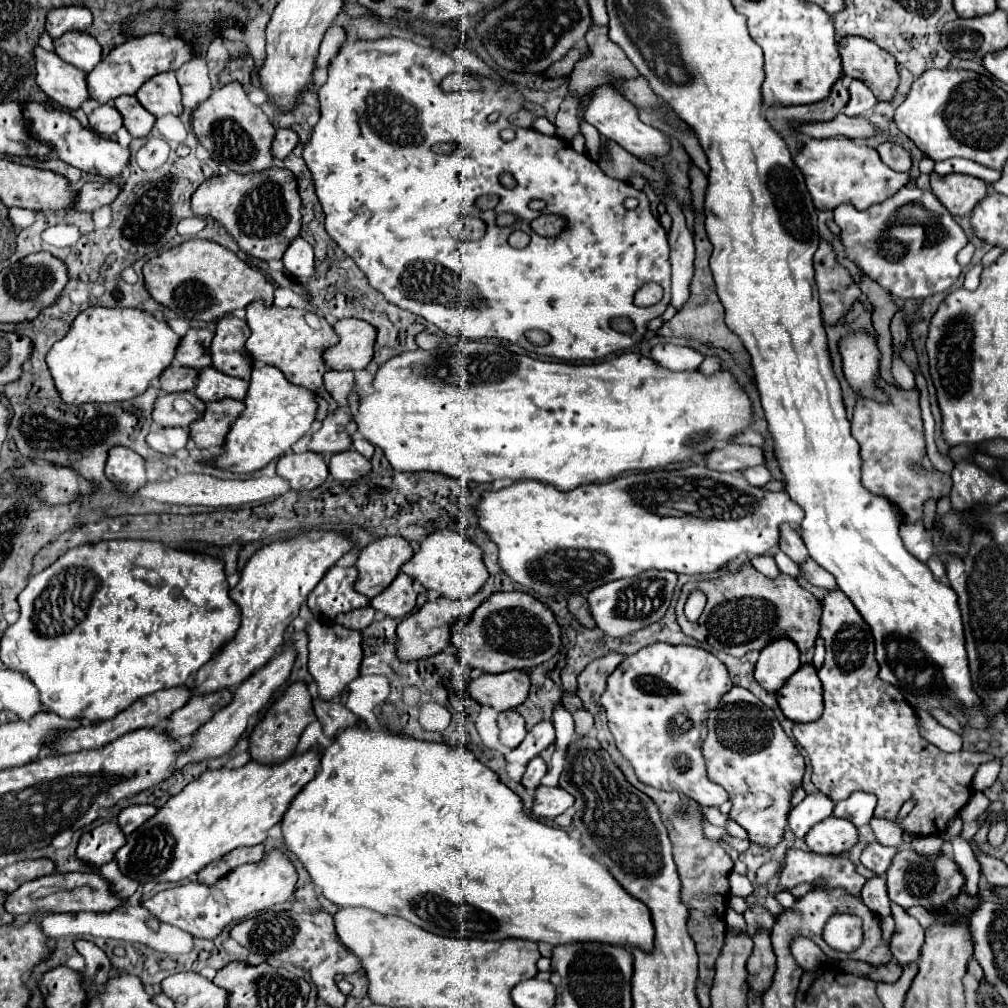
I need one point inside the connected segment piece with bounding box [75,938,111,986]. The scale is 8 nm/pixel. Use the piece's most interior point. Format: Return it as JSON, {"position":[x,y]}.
{"position":[97,965]}

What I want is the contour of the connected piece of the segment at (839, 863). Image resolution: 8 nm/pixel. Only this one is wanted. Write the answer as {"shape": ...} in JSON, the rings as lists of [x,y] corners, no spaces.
{"shape":[[[791,848],[791,850],[787,850],[785,860],[783,860],[779,886],[783,890],[791,890],[791,888],[795,888],[803,882],[809,882],[813,888],[819,888],[819,890],[843,888],[847,894],[861,898],[861,890],[863,890],[867,880],[857,872],[855,864],[845,856],[821,856],[821,854],[815,854],[815,852],[803,852],[803,850]]]}

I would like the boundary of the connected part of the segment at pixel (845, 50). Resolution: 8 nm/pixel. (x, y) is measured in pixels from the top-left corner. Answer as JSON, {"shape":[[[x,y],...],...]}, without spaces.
{"shape":[[[847,36],[839,42],[843,72],[873,90],[879,102],[891,102],[899,86],[899,70],[893,54],[867,38]]]}

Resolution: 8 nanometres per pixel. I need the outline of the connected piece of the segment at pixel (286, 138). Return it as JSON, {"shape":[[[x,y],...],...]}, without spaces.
{"shape":[[[281,128],[277,130],[275,142],[273,142],[273,156],[283,160],[297,144],[299,144],[299,134],[291,128]]]}

